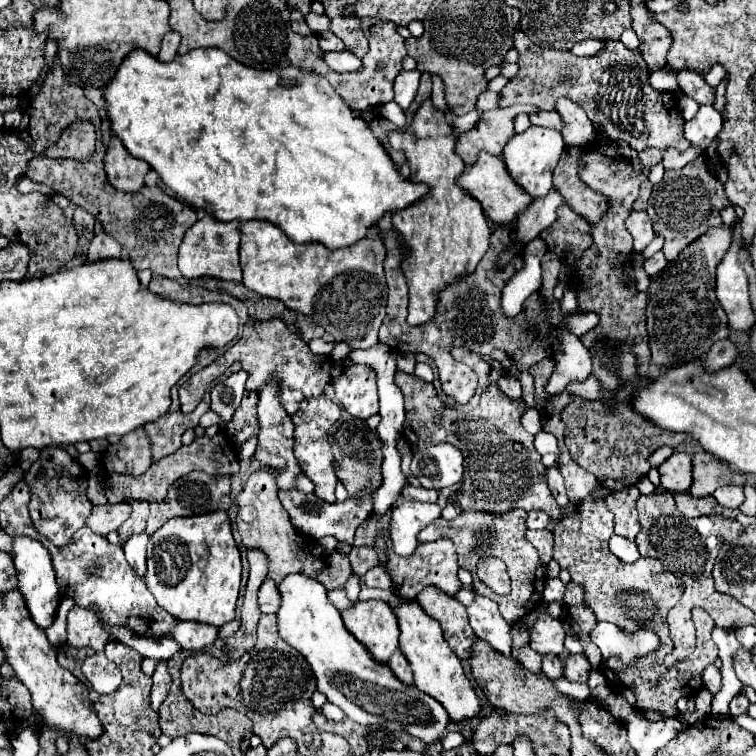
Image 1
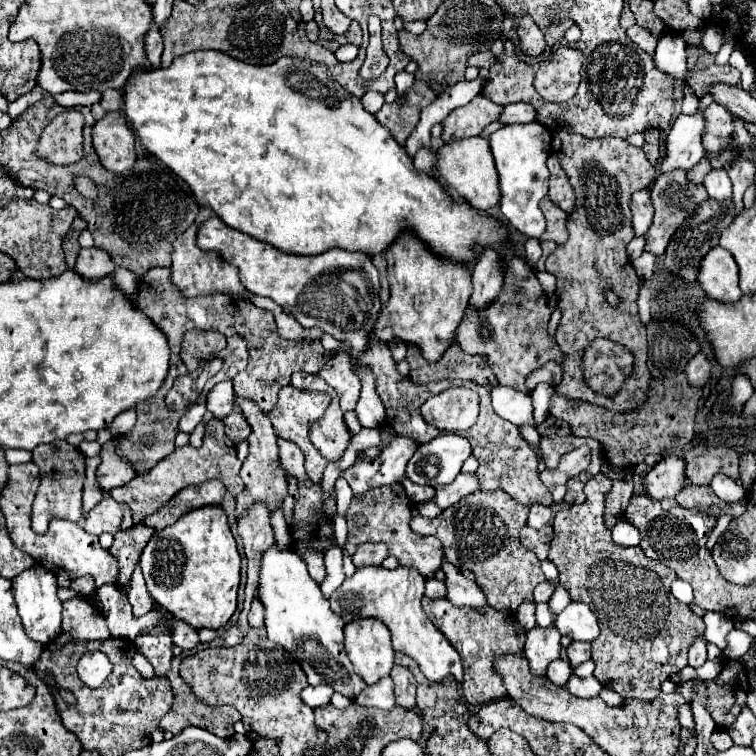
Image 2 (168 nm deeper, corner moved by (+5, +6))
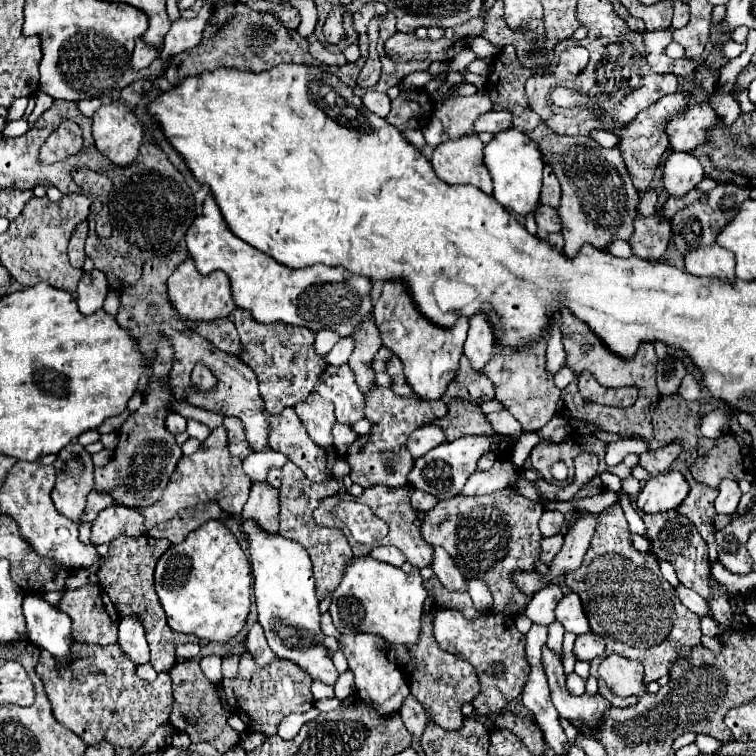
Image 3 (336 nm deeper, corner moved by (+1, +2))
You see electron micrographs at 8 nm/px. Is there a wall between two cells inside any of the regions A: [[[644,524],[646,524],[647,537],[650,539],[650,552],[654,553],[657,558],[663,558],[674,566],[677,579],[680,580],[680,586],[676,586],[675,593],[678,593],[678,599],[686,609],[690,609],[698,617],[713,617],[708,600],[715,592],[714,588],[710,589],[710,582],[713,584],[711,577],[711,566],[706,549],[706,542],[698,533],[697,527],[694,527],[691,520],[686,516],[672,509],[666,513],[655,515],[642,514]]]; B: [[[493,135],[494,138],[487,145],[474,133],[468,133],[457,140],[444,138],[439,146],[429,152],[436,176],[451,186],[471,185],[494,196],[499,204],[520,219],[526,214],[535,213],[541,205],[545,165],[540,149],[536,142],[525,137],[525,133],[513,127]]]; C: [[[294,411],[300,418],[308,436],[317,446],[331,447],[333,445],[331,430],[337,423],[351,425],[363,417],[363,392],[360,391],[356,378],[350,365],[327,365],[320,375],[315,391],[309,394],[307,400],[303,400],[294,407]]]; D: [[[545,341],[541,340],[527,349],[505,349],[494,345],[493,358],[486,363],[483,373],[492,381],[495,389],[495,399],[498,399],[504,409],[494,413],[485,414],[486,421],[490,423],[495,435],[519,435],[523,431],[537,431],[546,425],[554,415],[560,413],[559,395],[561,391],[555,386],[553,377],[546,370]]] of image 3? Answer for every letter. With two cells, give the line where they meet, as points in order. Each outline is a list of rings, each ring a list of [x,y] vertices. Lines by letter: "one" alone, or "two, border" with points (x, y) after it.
A: two, border (681, 583), (693, 589), (707, 601)
B: two, border (485, 145), (482, 150), (482, 161), (491, 181), (491, 194)
C: two, border (314, 391), (328, 400), (333, 406), (337, 422)
D: two, border (504, 409), (518, 422), (523, 430)

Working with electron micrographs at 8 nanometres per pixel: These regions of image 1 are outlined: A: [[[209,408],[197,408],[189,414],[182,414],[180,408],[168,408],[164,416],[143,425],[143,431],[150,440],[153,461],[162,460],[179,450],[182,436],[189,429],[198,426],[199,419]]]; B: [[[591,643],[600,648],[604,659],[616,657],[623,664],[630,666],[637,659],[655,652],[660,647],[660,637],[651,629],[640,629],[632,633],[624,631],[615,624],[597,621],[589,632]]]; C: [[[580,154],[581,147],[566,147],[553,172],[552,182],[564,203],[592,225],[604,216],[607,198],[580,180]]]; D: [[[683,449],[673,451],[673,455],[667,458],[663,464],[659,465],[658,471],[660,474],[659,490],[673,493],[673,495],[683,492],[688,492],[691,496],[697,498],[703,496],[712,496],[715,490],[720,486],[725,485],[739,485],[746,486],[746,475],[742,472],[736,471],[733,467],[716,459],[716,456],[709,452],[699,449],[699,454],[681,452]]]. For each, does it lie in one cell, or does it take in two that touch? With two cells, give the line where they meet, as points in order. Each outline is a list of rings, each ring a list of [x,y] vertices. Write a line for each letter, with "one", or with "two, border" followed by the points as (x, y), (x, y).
A: one
B: one
C: one
D: two, border (692, 454), (691, 483), (688, 491)

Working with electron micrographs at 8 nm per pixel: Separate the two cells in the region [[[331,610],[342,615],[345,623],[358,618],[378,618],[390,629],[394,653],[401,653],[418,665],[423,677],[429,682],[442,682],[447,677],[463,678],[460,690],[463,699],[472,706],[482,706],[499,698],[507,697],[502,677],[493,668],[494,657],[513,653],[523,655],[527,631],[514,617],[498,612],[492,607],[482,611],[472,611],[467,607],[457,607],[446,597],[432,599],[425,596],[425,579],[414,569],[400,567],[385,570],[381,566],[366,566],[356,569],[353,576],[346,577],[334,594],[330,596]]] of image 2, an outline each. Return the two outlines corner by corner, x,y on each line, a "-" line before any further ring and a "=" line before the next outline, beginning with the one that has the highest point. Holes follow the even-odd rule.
366,566
364,568
356,569
353,576
346,577
337,590
334,590
334,594
330,596
329,604
331,610
338,615
342,615
342,619
345,623
351,622
358,618
378,618
378,620
384,622
390,629
392,648
394,653
401,653
405,657
408,657
418,665
418,668
422,671
423,677
429,682
442,682
447,677
462,678
463,667
461,664
460,654
455,650
454,646
448,642
440,630
434,627
428,615
423,610
421,605
422,597
425,595
425,579
414,569
400,567
385,570
381,566
=
425,595
422,597
421,605
434,627
440,630
460,654
463,667
463,682
460,692
466,703
472,706
482,706
507,697
502,677
493,668
494,657
507,653
522,656
527,634
525,628
518,624
513,616
498,612
492,607
486,607
482,611
472,611
467,607
454,606
446,597
432,599

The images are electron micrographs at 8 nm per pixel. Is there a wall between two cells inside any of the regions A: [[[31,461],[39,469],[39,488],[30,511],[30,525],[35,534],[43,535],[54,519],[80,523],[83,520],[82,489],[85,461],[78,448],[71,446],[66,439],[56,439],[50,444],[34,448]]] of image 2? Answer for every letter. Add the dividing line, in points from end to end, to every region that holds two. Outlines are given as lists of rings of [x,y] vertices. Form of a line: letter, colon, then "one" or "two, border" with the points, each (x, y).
A: one

